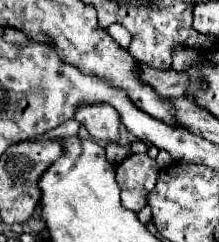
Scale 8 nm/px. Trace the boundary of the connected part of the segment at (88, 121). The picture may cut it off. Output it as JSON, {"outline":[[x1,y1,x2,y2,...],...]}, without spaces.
{"outline":[[83,105,75,113,91,137,97,141,117,141,119,139,119,113,111,105]]}

